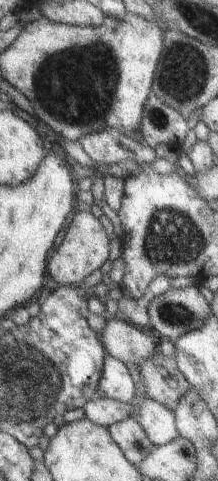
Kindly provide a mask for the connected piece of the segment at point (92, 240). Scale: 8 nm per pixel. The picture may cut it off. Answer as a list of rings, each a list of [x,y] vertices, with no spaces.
[[[74,212],[60,245],[56,246],[46,261],[45,270],[57,286],[79,286],[83,279],[108,260],[109,241],[100,221],[92,213]]]

